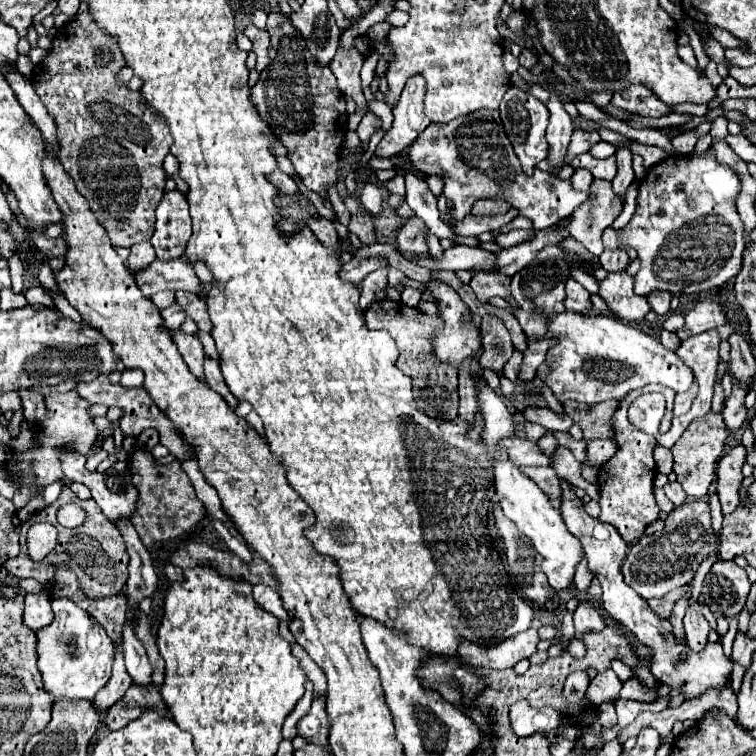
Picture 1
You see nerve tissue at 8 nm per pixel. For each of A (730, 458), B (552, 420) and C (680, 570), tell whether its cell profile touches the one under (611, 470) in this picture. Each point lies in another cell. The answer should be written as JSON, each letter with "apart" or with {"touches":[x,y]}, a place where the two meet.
{"A":"apart","B":"apart","C":{"touches":[636,541]}}

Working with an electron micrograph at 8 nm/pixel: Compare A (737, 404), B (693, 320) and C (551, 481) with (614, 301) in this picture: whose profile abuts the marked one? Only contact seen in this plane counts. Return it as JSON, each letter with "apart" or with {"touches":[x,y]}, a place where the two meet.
{"A":"apart","B":"apart","C":"apart"}

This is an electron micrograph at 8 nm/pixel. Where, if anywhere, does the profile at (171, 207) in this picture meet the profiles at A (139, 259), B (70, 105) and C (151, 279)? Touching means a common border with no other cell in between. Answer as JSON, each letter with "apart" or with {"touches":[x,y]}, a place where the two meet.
{"A":{"touches":[153,248]},"B":{"touches":[155,216]},"C":{"touches":[169,259]}}

